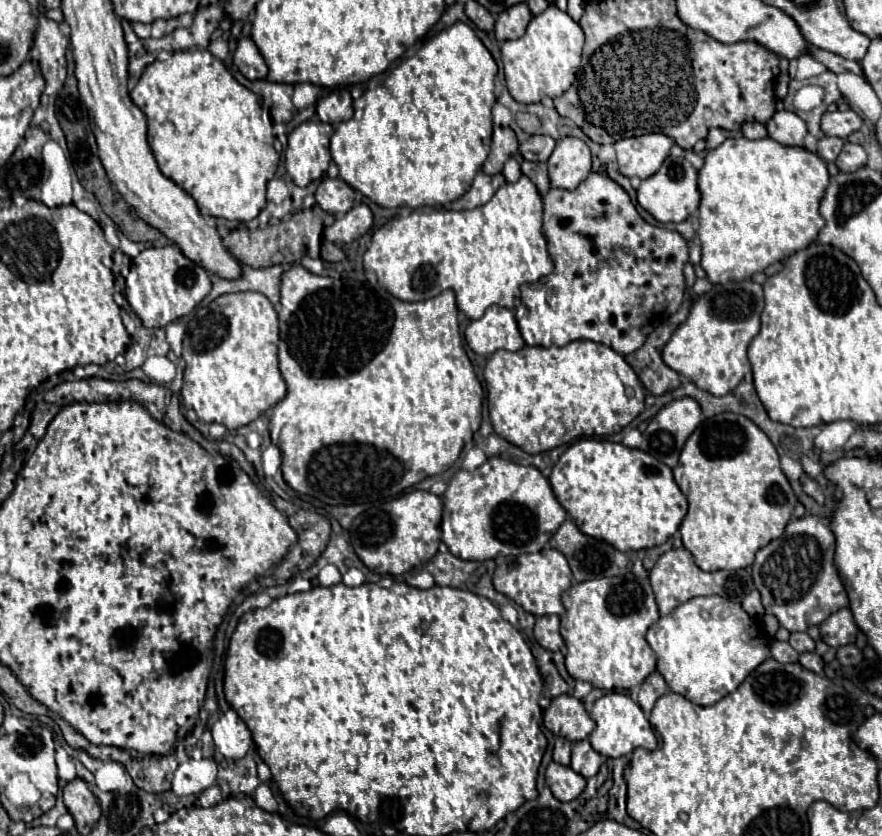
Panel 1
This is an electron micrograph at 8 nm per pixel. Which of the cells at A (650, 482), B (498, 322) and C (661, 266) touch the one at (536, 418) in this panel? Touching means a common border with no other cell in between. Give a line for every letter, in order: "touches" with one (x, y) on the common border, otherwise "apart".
A: touches (586, 437)
B: touches (505, 349)
C: touches (574, 341)

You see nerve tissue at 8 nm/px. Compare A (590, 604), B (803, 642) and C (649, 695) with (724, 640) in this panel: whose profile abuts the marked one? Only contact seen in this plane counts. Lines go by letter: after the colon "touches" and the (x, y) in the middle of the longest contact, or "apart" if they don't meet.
A: touches (649, 644)
B: apart
C: touches (663, 679)

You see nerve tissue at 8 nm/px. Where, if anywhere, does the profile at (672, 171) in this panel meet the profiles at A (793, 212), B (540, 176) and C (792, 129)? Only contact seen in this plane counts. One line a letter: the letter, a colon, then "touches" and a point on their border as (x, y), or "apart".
A: touches (699, 193)
B: apart
C: apart

